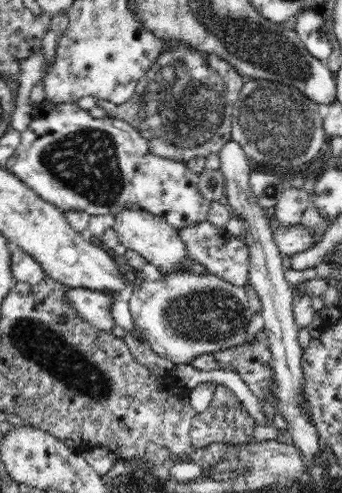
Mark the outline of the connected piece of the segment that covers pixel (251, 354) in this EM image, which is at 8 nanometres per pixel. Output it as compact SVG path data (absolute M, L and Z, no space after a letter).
M258 330L255 338L224 351L216 353L204 353L203 356L197 357L190 364L194 365L198 370L226 370L237 372L241 379L246 383L252 394L257 397L261 407L267 401L268 397L272 397L273 406L279 410L279 396L275 372L271 365L270 344L267 334L263 330Z

